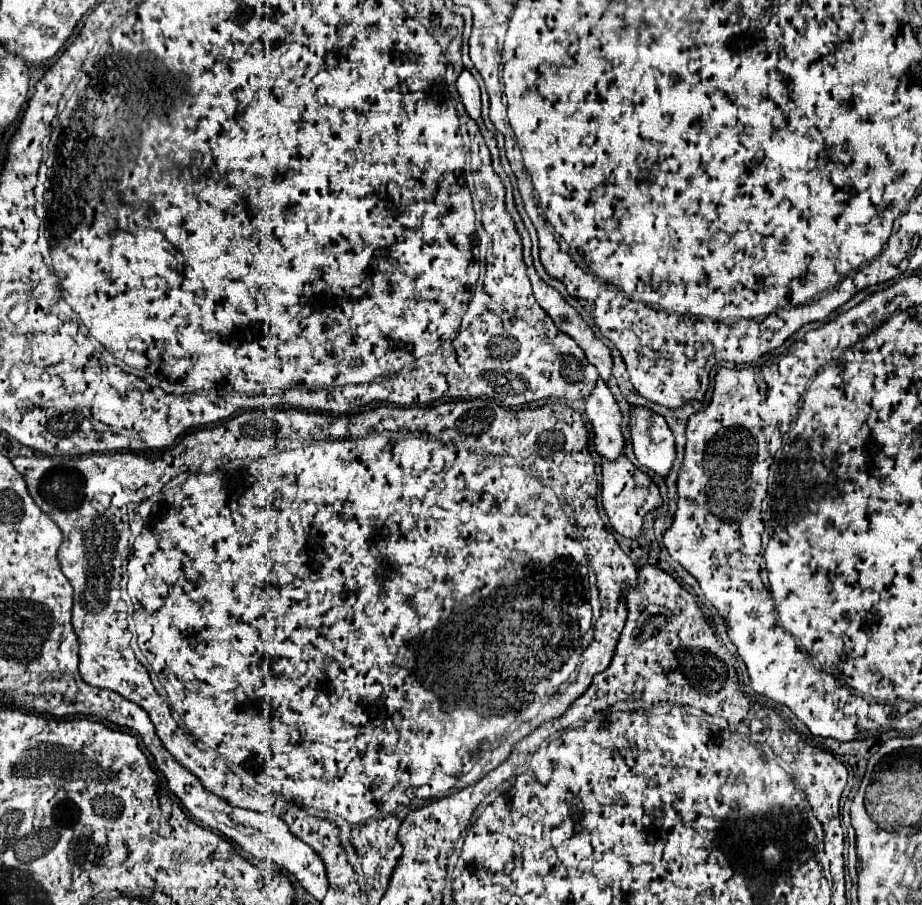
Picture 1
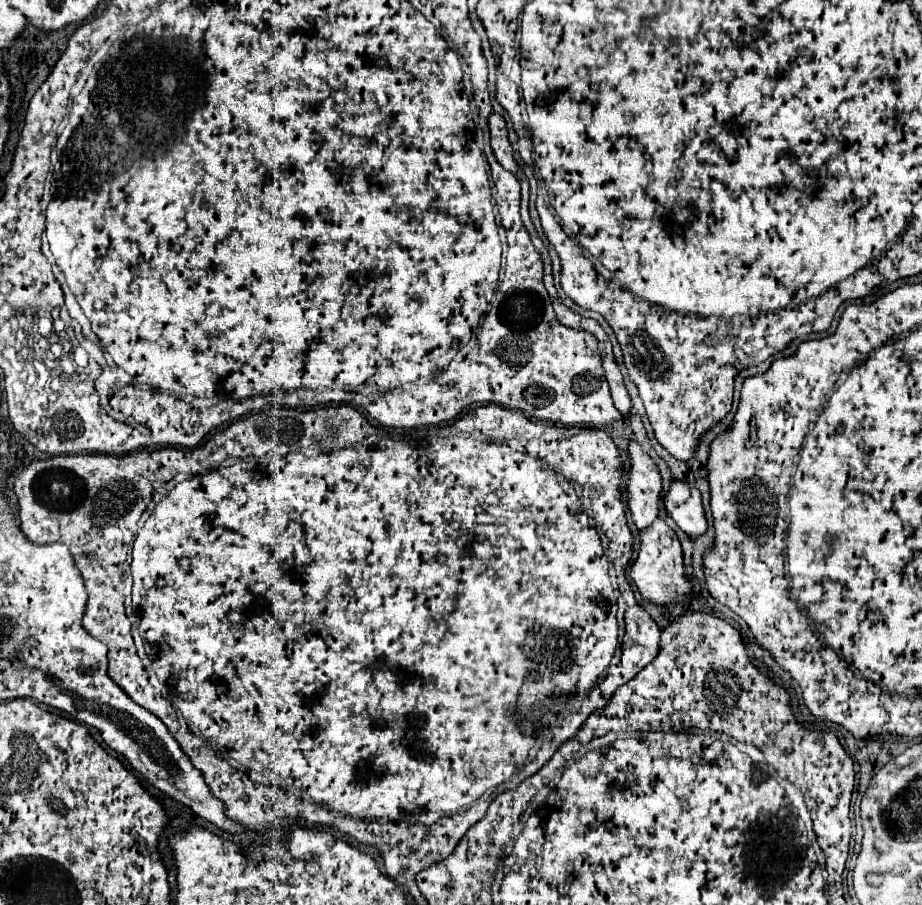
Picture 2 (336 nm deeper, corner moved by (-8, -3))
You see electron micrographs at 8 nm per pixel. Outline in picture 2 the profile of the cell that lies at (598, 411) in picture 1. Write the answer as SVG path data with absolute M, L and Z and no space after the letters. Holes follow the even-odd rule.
M629 440L629 480L627 480L627 506L639 530L657 518L661 496L661 474L649 454L641 450L635 440Z

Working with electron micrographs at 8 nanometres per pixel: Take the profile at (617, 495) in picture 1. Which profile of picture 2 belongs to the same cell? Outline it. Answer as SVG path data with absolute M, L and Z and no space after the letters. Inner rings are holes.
M655 520L651 526L647 526L645 530L639 532L639 538L641 538L639 556L633 562L629 576L633 578L643 600L659 604L659 606L671 604L671 602L681 602L691 592L691 584L685 576L681 544L679 544L675 530L669 528L663 520Z

